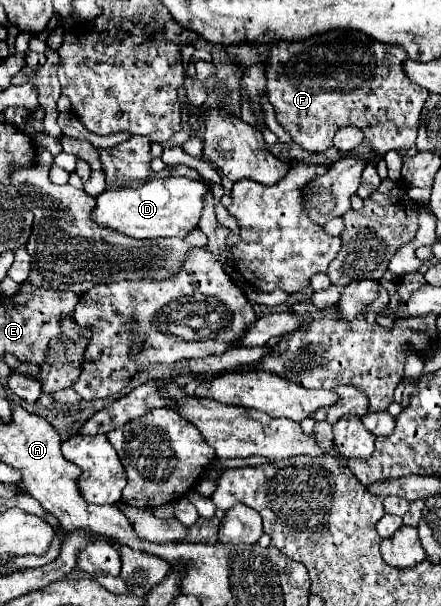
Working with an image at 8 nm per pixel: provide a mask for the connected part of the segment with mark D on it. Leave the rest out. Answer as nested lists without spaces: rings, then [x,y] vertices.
[[[155,176],[135,188],[105,190],[103,194],[97,196],[97,206],[93,208],[91,218],[99,226],[111,228],[131,238],[161,238],[161,236],[185,238],[199,224],[205,192],[207,188],[197,180]]]

